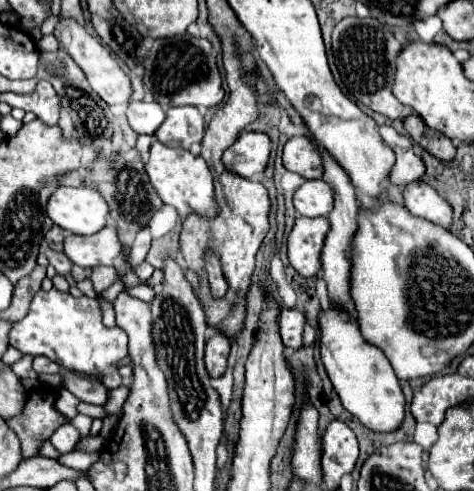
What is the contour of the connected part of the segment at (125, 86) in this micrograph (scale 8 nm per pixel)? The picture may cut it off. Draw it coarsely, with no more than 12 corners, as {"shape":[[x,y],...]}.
{"shape":[[71,17],[53,35],[107,105],[131,97],[131,81],[99,39]]}

